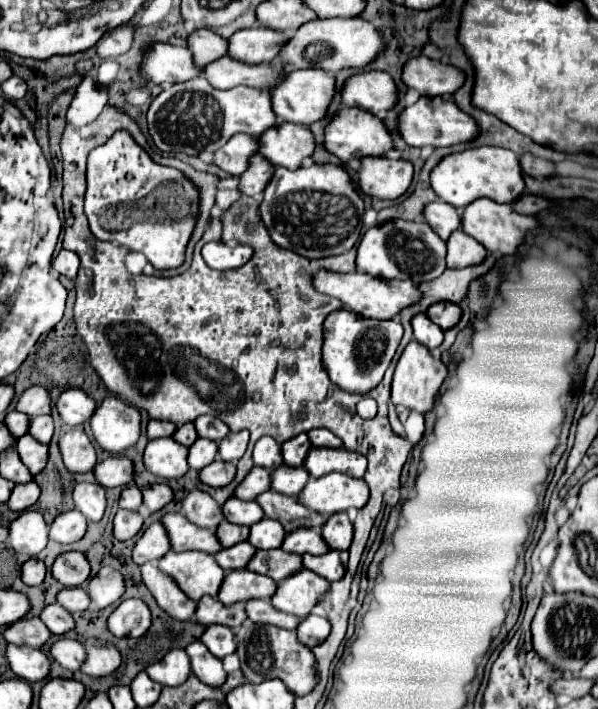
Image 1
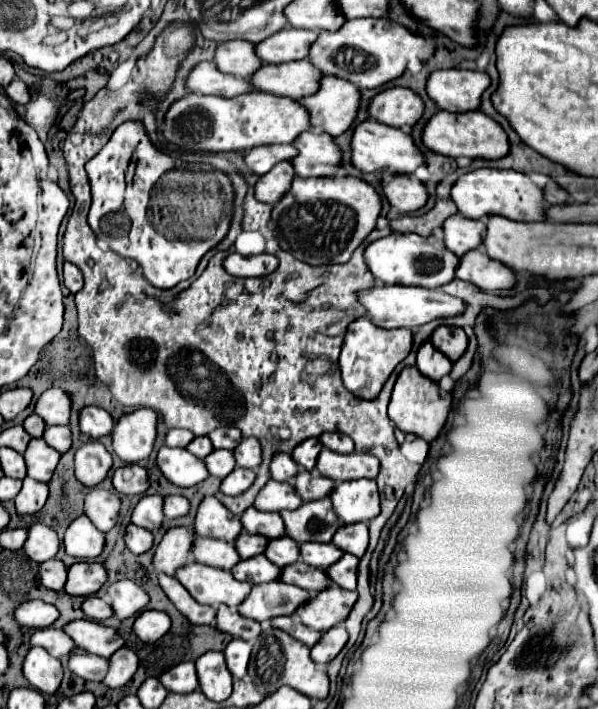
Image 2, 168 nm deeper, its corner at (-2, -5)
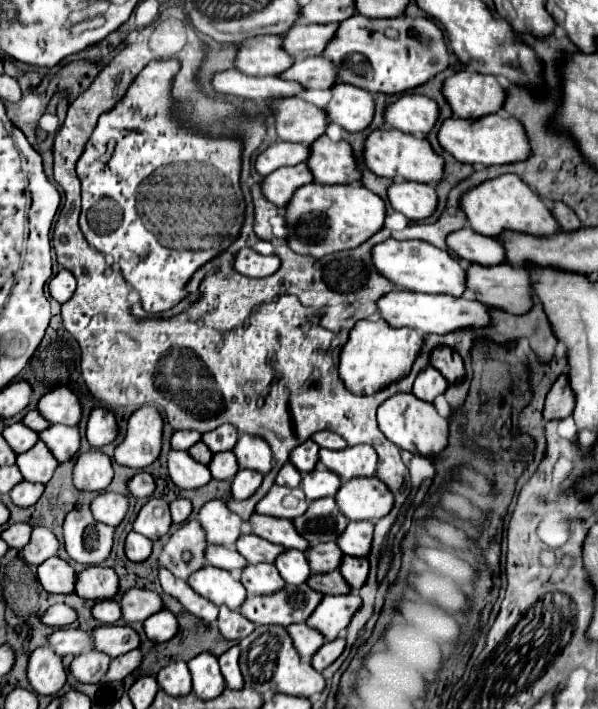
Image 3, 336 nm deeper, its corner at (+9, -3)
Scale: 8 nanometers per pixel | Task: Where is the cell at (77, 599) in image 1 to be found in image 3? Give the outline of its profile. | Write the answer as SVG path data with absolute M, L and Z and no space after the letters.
M102 599L102 601L96 601L92 605L92 617L106 623L106 625L112 625L116 623L122 615L120 615L120 605L116 599Z

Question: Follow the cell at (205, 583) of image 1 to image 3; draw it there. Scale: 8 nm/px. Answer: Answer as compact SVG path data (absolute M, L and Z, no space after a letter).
M204 565L204 569L192 573L188 577L188 585L214 605L226 605L232 611L236 611L246 599L244 585L230 571L212 565Z

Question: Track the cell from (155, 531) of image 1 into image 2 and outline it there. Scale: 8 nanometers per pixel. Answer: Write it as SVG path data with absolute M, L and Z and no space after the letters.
M191 527L169 529L155 549L155 557L153 557L155 569L173 577L177 569L189 563L193 539L195 539L195 531Z

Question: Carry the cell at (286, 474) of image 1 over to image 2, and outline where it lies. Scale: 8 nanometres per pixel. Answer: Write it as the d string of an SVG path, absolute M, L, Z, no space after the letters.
M301 469L295 477L295 489L299 491L303 501L315 501L315 499L329 497L333 487L335 487L335 481L325 479L323 475L319 475L319 471L311 473L311 471Z

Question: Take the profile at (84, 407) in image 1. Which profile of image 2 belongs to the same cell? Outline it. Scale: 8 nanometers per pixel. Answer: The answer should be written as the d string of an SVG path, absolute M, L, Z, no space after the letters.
M87 407L79 415L81 431L93 439L105 437L113 431L113 417L101 407Z

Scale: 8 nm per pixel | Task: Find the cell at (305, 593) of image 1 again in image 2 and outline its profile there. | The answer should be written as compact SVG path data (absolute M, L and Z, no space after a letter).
M335 585L331 591L319 591L319 595L315 595L315 603L311 603L311 607L303 607L303 611L299 611L295 617L307 627L325 633L339 621L347 619L357 597L357 591L347 591Z

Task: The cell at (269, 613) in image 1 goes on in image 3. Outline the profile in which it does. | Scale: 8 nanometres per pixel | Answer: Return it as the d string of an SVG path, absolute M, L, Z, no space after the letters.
M292 623L286 629L296 645L296 651L304 659L310 659L316 653L316 649L320 649L320 645L324 645L326 641L316 629L310 629L306 623Z

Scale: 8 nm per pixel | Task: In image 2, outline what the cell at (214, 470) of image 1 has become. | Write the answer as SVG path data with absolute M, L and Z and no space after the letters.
M237 467L231 475L227 475L223 479L221 493L225 493L225 495L241 495L253 485L253 481L255 481L255 471L253 469Z

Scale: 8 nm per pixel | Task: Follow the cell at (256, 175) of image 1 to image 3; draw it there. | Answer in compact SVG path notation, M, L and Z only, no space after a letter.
M300 163L276 169L274 173L266 175L260 183L260 189L268 201L272 201L276 207L284 207L288 203L288 197L292 197L292 193L308 181L312 181L312 173L306 167L306 163Z

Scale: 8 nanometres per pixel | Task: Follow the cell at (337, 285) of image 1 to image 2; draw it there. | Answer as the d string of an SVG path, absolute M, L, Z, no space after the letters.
M379 285L359 293L359 301L365 305L371 321L383 329L399 329L399 327L419 327L435 319L457 317L465 311L465 303L453 295L443 293L441 289L425 289L425 287L391 287Z

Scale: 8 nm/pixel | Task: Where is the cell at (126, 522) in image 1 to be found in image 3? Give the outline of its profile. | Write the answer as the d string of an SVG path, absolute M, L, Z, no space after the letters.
M130 531L124 543L124 551L130 561L144 561L152 551L152 541L136 531Z

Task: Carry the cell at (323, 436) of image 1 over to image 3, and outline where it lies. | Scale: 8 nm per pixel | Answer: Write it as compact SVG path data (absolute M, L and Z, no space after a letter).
M318 431L312 435L312 441L316 441L324 449L344 449L346 447L346 441L332 431Z

